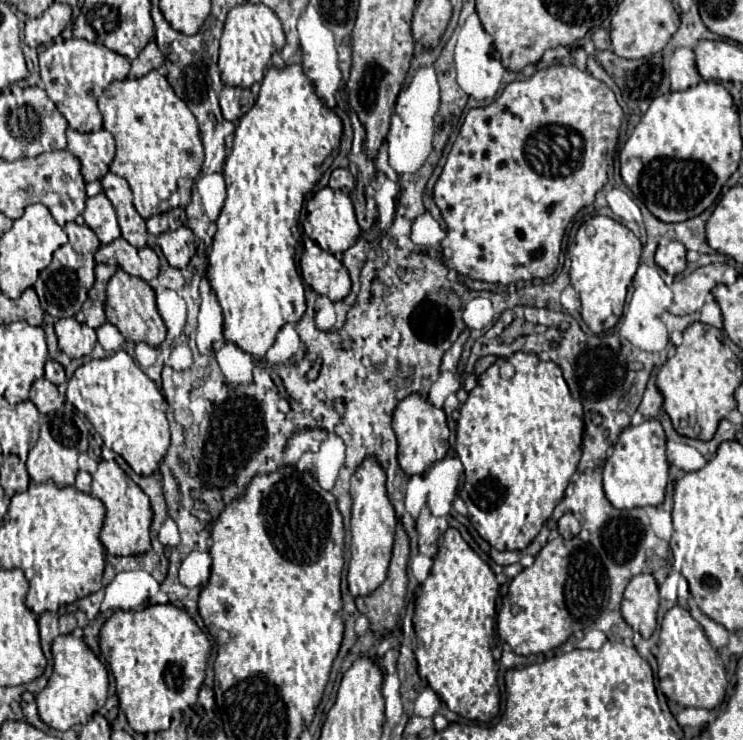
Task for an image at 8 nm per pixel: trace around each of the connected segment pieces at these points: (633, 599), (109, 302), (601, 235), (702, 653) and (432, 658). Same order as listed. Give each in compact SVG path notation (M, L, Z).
M637 574L629 580L620 612L625 622L639 632L643 638L649 638L657 626L657 608L659 608L659 590L651 574Z
M117 270L109 284L107 284L107 300L105 300L105 314L107 314L107 322L115 324L119 328L119 332L139 344L139 342L145 342L149 346L159 346L163 340L165 340L165 324L157 312L157 306L155 306L155 292L153 288L141 280L141 278L135 278L131 274L127 274L125 270Z
M593 216L583 222L581 228L577 230L575 242L569 246L569 256L571 256L570 282L581 298L583 322L595 334L611 330L623 314L627 286L631 284L637 272L641 256L639 238L627 226L615 222L613 218Z
M675 606L665 614L661 624L656 659L658 688L661 688L661 692L669 700L677 702L679 706L693 706L707 710L713 710L723 702L727 678L721 658L717 650L709 644L701 624L685 608Z
M449 528L417 598L415 656L419 676L429 682L451 712L473 722L489 722L499 714L497 662L489 646L489 624L495 624L498 597L499 584L489 564L475 554L459 530Z

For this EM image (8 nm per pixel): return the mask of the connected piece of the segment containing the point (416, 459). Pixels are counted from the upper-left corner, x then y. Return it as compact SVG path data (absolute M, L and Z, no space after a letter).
M409 394L397 404L393 414L393 430L399 442L399 464L405 474L423 474L431 464L445 458L449 450L449 426L445 412L427 402L421 394Z

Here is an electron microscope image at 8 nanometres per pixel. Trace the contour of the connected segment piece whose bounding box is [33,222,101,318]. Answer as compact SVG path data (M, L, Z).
M69 222L63 226L63 230L69 236L69 242L53 254L51 264L39 274L39 280L33 286L41 300L41 308L47 314L51 314L53 318L73 318L81 310L81 306L87 298L87 292L91 290L91 286L95 282L95 274L93 274L95 258L93 256L95 256L97 248L101 246L97 234L85 224Z

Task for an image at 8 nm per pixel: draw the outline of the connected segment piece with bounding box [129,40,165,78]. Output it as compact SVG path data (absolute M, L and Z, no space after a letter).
M151 40L141 52L139 52L139 56L131 62L131 72L129 72L129 76L131 78L141 78L141 76L145 76L145 74L149 74L151 70L157 70L161 64L163 64L163 54L159 52L159 48L157 48L157 44Z

